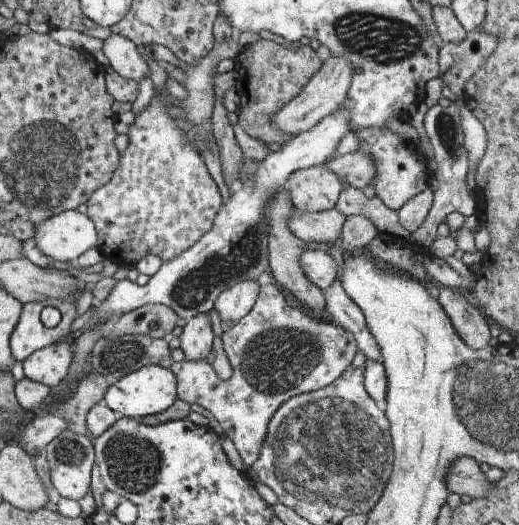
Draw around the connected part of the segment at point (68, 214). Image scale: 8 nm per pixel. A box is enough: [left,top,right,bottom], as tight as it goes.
[33,209,99,262]

